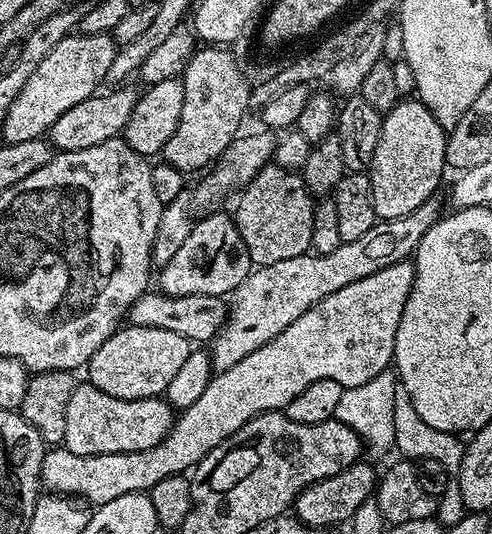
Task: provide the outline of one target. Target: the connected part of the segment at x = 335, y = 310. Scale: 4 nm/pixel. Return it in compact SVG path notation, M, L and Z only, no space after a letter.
M409 261L387 265L387 269L379 269L363 281L343 285L331 297L323 297L299 321L291 321L279 337L267 341L255 353L247 353L231 369L216 372L195 403L176 416L167 437L151 449L102 455L71 453L61 445L46 450L40 486L46 492L83 499L90 505L115 501L115 497L127 493L148 493L163 477L192 472L211 449L223 445L247 421L265 411L281 411L314 381L330 379L346 388L379 377L393 363L395 333L413 292L414 270Z

